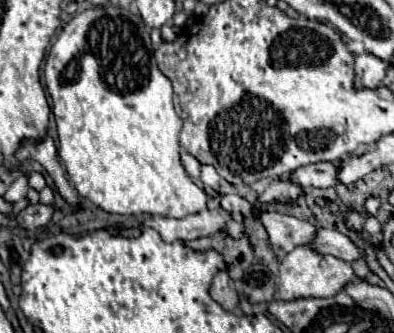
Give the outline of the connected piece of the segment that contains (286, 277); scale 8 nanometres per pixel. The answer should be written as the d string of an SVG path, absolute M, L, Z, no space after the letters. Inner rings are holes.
M298 246L292 252L284 256L280 262L280 288L278 296L282 300L298 300L298 298L328 298L340 292L350 280L354 280L354 270L348 262L334 258L334 256L322 256L314 252L308 246Z

